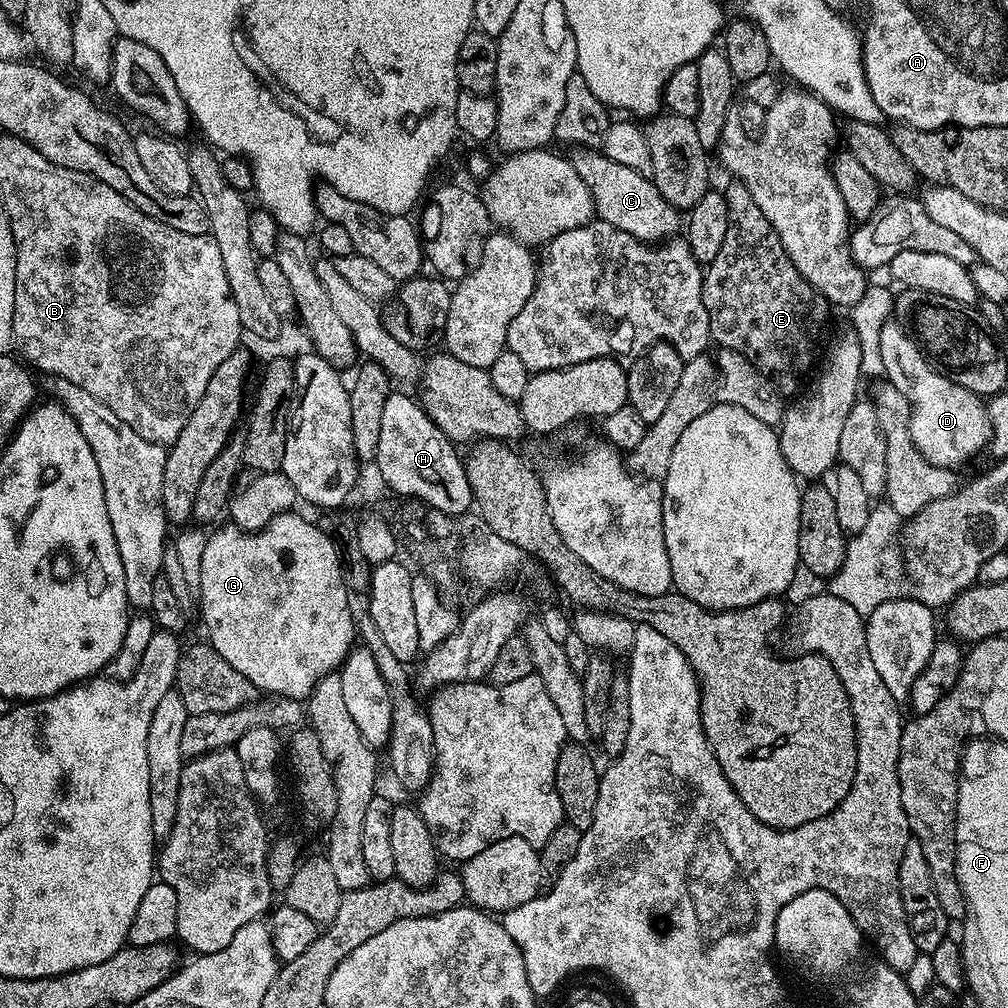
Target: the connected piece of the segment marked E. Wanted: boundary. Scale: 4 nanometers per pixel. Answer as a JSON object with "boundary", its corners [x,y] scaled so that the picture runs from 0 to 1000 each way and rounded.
{"boundary":[[[726,181],[723,187],[717,188],[717,192],[722,209],[720,236],[716,239],[716,248],[712,248],[712,252],[700,263],[696,284],[696,300],[704,315],[706,337],[712,339],[714,345],[726,345],[736,351],[753,369],[767,374],[794,369],[806,357],[806,344],[821,313],[822,303],[787,264],[768,224],[752,208],[740,185]]]}

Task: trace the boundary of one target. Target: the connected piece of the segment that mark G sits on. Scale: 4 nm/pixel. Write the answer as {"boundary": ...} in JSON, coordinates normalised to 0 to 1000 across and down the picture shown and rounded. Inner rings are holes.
{"boundary":[[[291,506],[276,510],[259,528],[244,528],[234,520],[222,518],[206,532],[200,551],[196,611],[202,614],[205,638],[236,669],[248,673],[254,684],[259,688],[271,687],[282,694],[302,696],[315,676],[340,660],[354,638],[355,619],[351,611],[349,615],[337,548],[316,519],[309,520],[296,509]]]}

